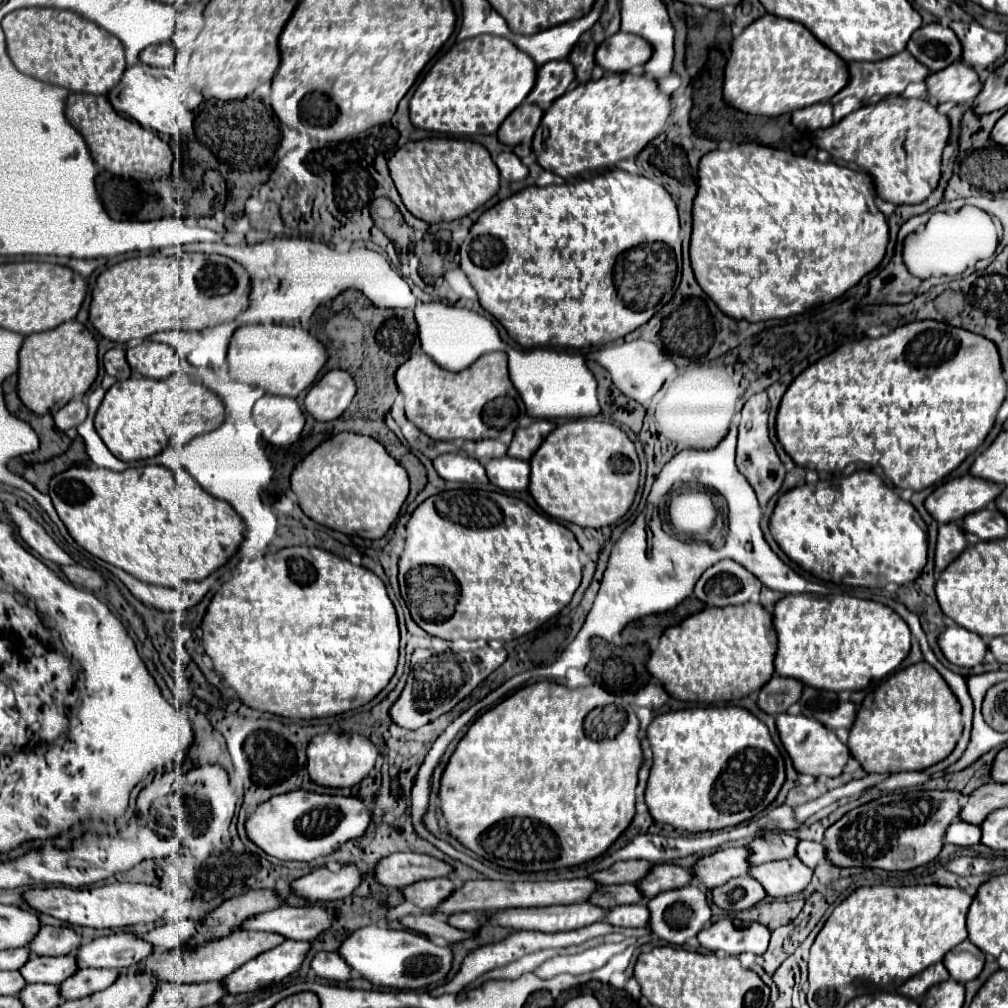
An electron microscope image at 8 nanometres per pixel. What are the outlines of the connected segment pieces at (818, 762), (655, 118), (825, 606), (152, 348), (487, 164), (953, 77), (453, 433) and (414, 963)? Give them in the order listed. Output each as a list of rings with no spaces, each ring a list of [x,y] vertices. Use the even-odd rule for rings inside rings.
[[[790,714],[776,716],[776,728],[778,728],[780,740],[782,740],[788,756],[792,758],[796,772],[810,774],[810,776],[840,776],[840,772],[844,770],[844,766],[850,758],[850,750],[846,744],[842,744],[836,738],[836,734],[832,730],[818,724],[818,720],[806,718],[802,714],[798,714],[798,716],[790,716]]]
[[[628,72],[604,74],[600,80],[590,80],[574,90],[568,90],[544,112],[532,140],[532,152],[544,170],[564,179],[584,170],[595,171],[614,166],[624,158],[634,158],[652,138],[658,136],[670,114],[668,100],[670,98],[658,90],[656,82],[646,76],[634,76]]]
[[[784,596],[774,604],[772,624],[778,636],[774,672],[784,678],[796,678],[804,686],[830,692],[864,690],[888,678],[910,652],[908,624],[888,606],[854,596]]]
[[[144,340],[126,350],[126,360],[132,370],[146,378],[168,378],[180,370],[180,358],[168,344]]]
[[[438,136],[406,142],[388,160],[388,168],[408,212],[428,224],[464,218],[496,196],[500,182],[500,172],[488,150],[466,138]]]
[[[954,62],[942,72],[930,72],[924,84],[928,98],[944,114],[960,102],[972,102],[982,88],[974,68],[962,62]]]
[[[424,352],[414,354],[396,370],[396,386],[404,396],[404,410],[406,418],[414,422],[426,436],[432,440],[484,440],[484,438],[498,438],[504,444],[512,440],[512,434],[518,426],[518,420],[526,414],[524,402],[520,400],[516,388],[508,378],[508,356],[504,352],[488,352],[480,356],[472,366],[462,372],[448,372],[440,368],[430,356]]]
[[[364,926],[346,936],[338,948],[338,954],[346,960],[346,964],[352,970],[360,972],[372,984],[400,990],[420,990],[426,988],[428,984],[440,984],[444,982],[452,966],[450,946],[434,944],[426,936],[410,930],[378,926]]]

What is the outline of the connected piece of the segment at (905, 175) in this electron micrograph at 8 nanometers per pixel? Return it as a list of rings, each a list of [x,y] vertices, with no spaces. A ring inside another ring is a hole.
[[[884,98],[876,104],[850,112],[840,122],[816,136],[818,148],[844,162],[856,162],[872,176],[876,194],[892,204],[920,204],[940,180],[940,156],[948,142],[950,122],[928,100]]]

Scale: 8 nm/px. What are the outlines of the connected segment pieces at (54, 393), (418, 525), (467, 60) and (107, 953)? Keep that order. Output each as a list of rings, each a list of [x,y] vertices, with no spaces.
[[[68,320],[50,332],[30,334],[20,348],[18,368],[18,396],[22,404],[34,414],[56,412],[66,402],[82,396],[98,374],[96,340],[90,330],[78,320]]]
[[[458,488],[426,498],[412,512],[398,566],[400,574],[414,566],[414,622],[430,636],[508,642],[536,630],[572,600],[582,578],[578,556],[580,546],[574,534],[556,520],[538,514],[524,500],[490,490]]]
[[[476,36],[456,42],[428,70],[410,100],[410,120],[434,134],[494,134],[498,124],[524,102],[536,82],[536,64],[526,52],[500,36]]]
[[[112,934],[82,944],[76,954],[80,968],[124,970],[152,952],[152,946],[134,934]]]

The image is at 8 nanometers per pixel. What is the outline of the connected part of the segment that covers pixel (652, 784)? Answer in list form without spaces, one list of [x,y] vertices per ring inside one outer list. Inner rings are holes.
[[[694,706],[660,714],[650,722],[646,738],[654,756],[644,800],[650,816],[658,824],[666,822],[678,830],[688,832],[736,826],[744,820],[754,818],[770,802],[774,802],[784,784],[784,760],[780,756],[780,750],[774,746],[768,728],[740,706]]]

